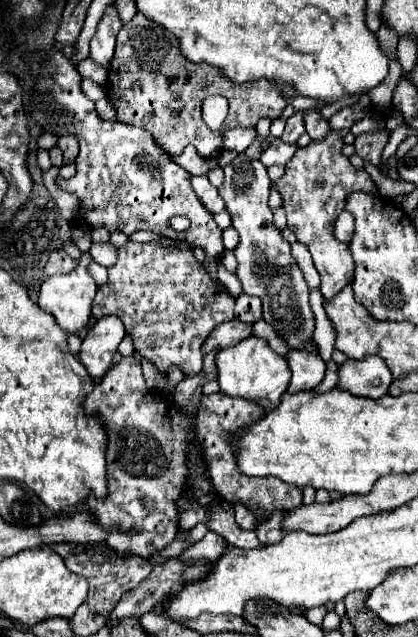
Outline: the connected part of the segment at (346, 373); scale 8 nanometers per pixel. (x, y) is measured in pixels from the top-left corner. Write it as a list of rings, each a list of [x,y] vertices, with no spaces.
[[[367,355],[365,359],[359,361],[347,359],[343,365],[337,365],[337,375],[339,375],[337,387],[357,397],[379,399],[387,395],[387,389],[393,383],[393,373],[379,355],[375,357]]]

